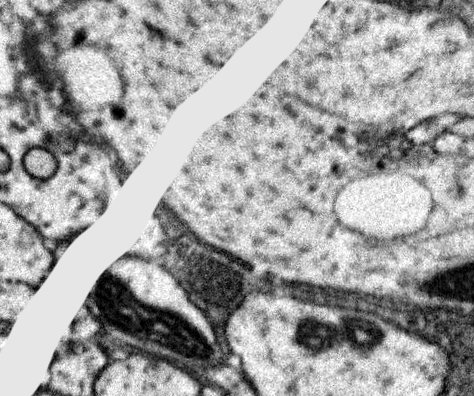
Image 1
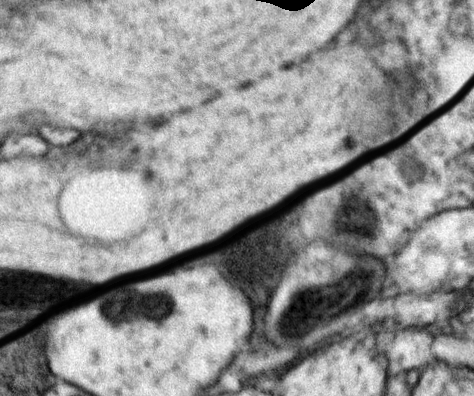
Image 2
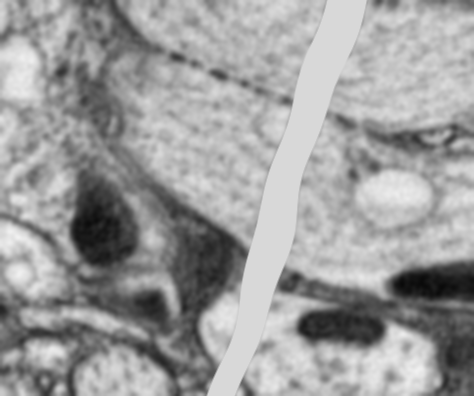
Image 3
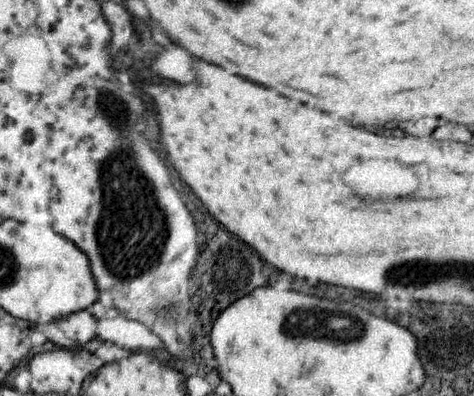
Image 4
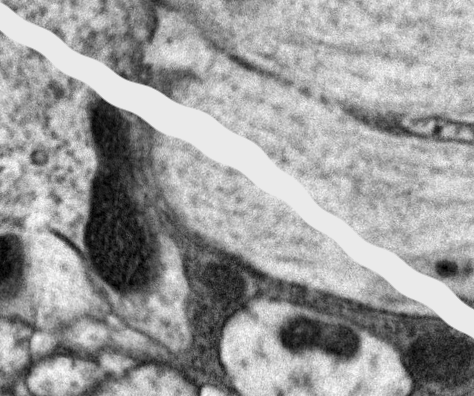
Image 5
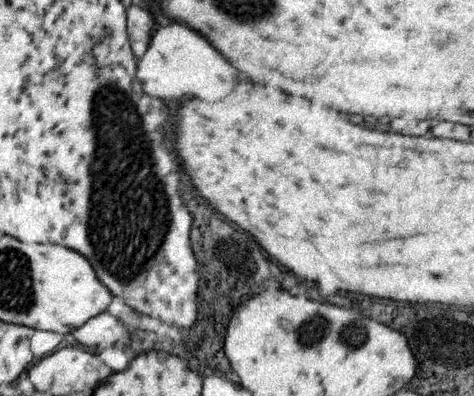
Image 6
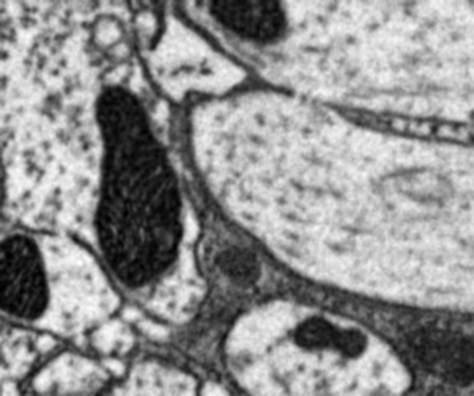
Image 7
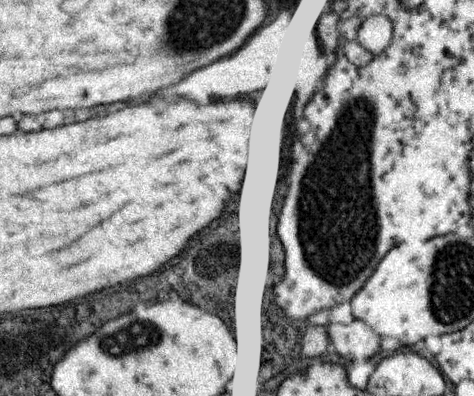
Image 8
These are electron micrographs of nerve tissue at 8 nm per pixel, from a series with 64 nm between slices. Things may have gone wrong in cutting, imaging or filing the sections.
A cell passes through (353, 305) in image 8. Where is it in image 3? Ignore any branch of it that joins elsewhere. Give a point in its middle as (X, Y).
(17, 267)

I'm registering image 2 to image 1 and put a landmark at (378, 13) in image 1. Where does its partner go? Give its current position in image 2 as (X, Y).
(116, 8)

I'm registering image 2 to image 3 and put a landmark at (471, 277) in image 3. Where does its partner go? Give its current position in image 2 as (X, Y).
(32, 288)

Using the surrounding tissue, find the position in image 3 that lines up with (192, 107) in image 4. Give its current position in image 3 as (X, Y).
(169, 107)

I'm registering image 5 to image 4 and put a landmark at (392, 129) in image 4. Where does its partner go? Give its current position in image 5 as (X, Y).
(396, 128)

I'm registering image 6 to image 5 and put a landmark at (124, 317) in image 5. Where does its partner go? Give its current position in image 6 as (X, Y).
(123, 305)

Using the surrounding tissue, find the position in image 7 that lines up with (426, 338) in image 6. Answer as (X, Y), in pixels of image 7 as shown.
(425, 349)

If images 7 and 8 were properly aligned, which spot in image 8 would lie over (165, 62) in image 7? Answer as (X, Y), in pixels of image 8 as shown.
(319, 64)

